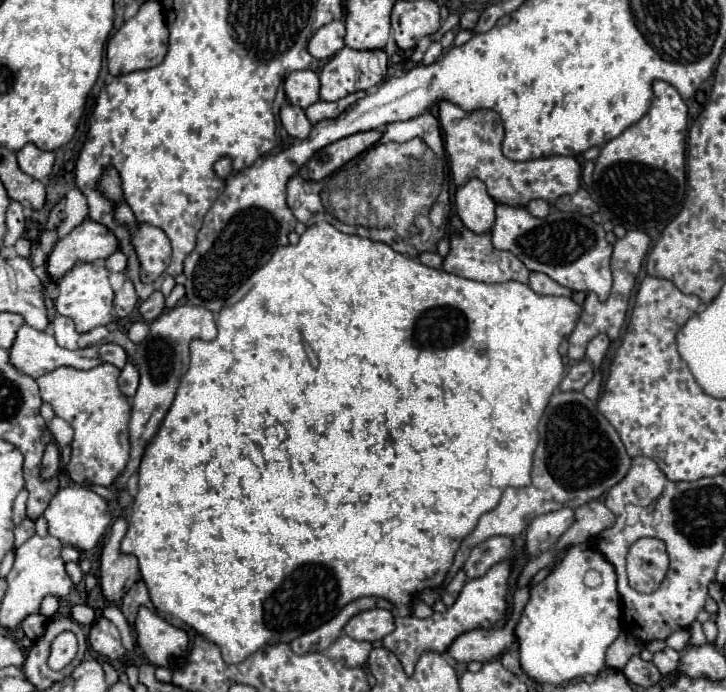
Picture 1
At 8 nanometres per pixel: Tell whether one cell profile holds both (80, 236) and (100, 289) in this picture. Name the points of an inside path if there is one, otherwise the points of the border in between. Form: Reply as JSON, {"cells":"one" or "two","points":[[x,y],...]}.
{"cells":"two","points":[[57,283],[76,264],[102,260]]}

